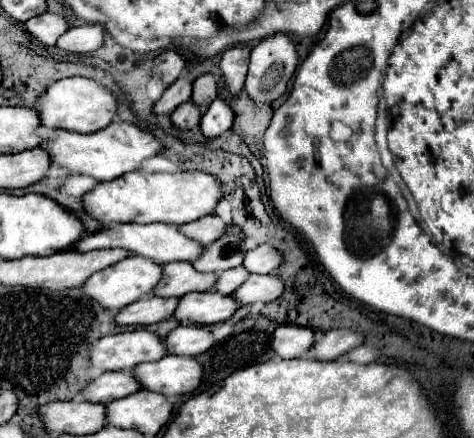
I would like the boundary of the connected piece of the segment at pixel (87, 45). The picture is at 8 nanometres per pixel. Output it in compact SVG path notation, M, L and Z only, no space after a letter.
M82 25L72 27L58 39L58 49L68 53L92 53L102 45L104 29L102 25Z

